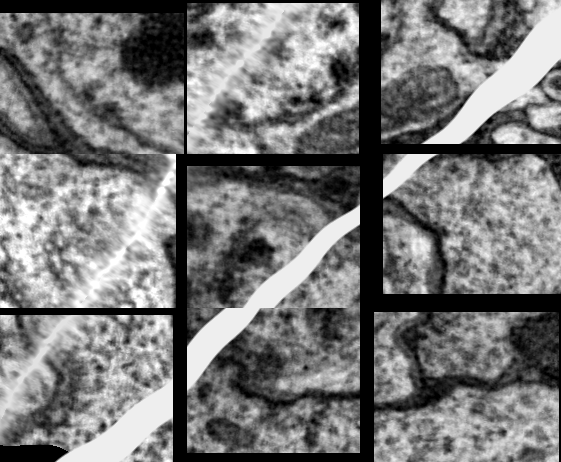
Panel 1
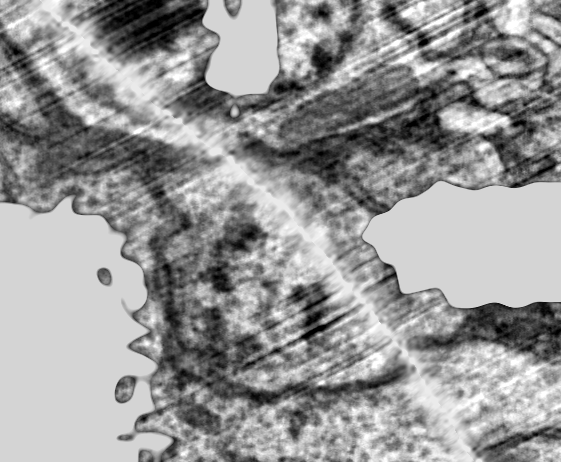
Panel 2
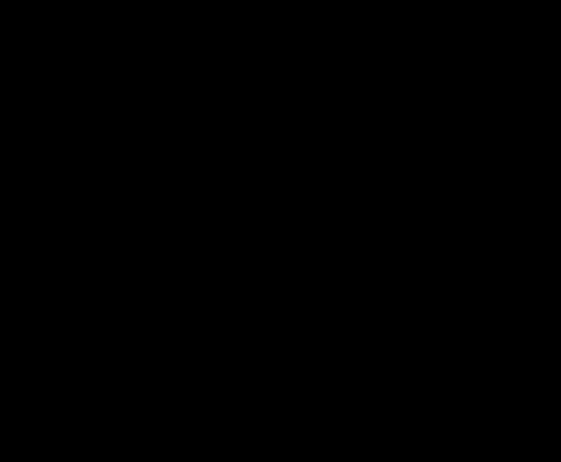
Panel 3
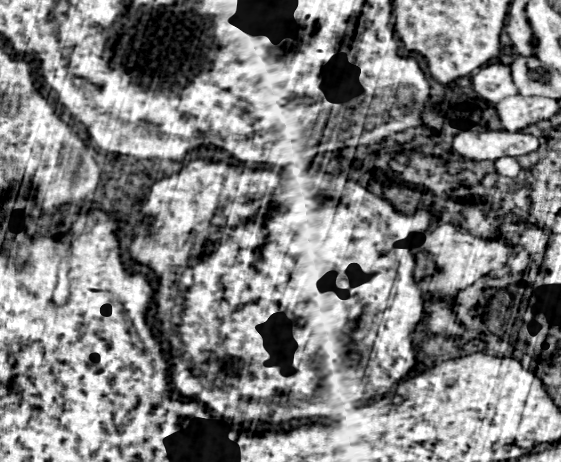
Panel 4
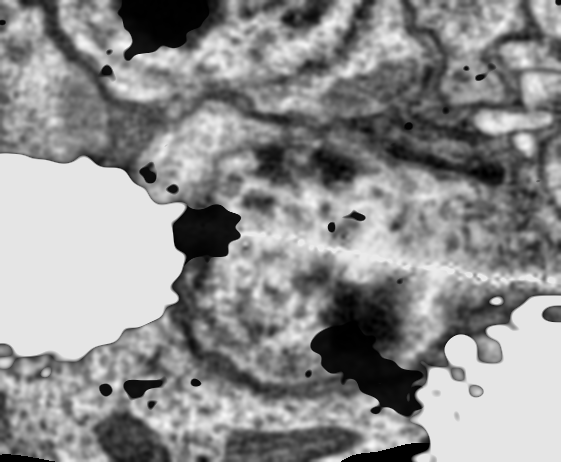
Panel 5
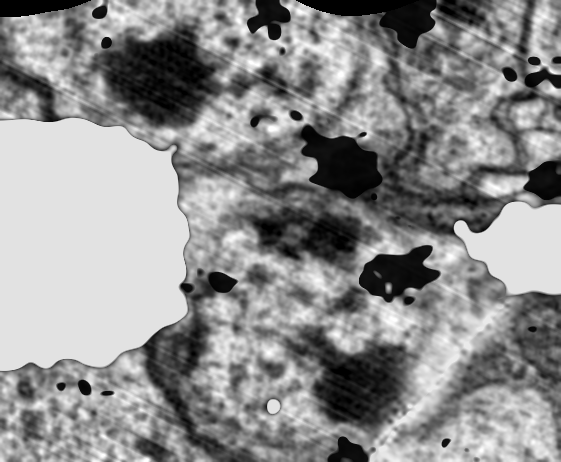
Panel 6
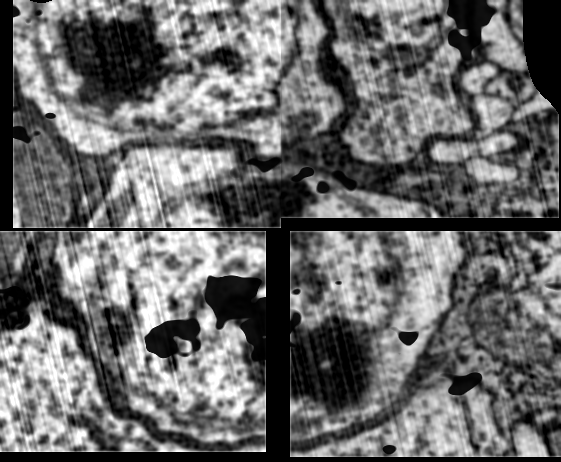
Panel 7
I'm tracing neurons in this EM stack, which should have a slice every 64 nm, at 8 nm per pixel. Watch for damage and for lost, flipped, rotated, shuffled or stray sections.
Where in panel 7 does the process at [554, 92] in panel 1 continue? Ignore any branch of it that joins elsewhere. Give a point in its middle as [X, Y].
[519, 89]

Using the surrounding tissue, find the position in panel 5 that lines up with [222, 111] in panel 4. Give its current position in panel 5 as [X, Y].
[233, 63]

